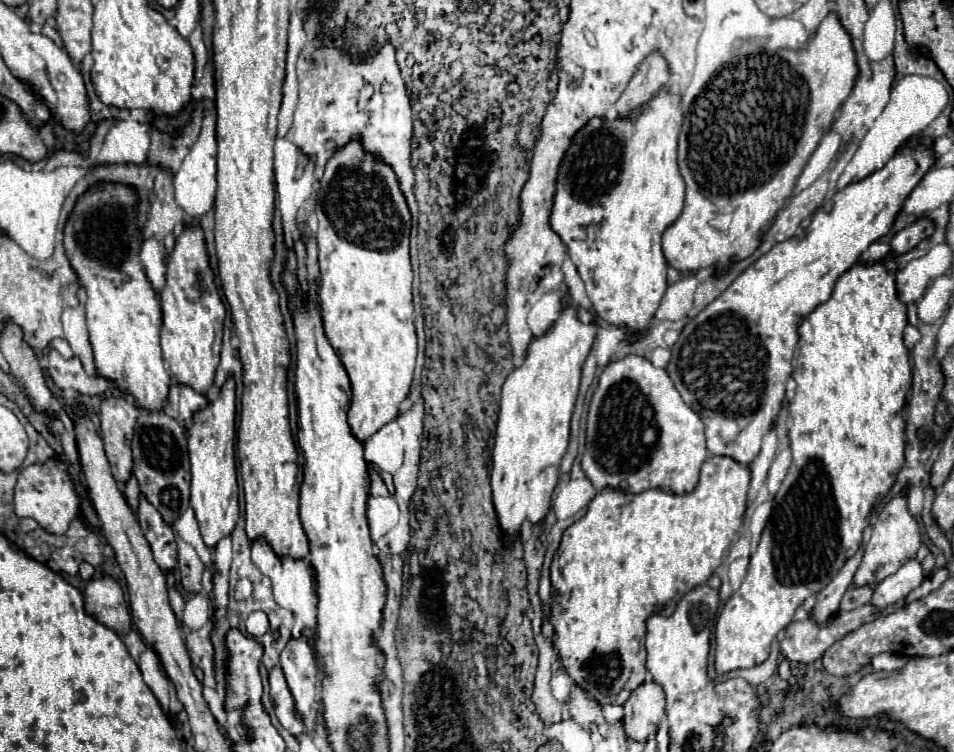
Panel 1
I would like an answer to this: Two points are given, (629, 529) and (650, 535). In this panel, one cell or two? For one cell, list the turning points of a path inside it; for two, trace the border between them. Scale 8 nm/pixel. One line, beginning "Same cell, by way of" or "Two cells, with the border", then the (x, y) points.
Same cell, by way of (638, 529)

